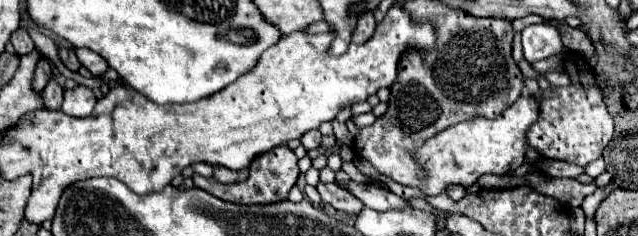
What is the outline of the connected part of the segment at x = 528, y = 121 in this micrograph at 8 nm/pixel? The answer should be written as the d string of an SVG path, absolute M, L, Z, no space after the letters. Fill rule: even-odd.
M521 94L515 104L505 108L497 118L477 116L429 138L415 156L417 162L427 170L427 182L421 190L427 196L437 196L445 192L449 184L471 186L481 174L507 174L509 170L519 168L525 162L525 152L529 150L525 132L537 120L539 104L539 96Z

